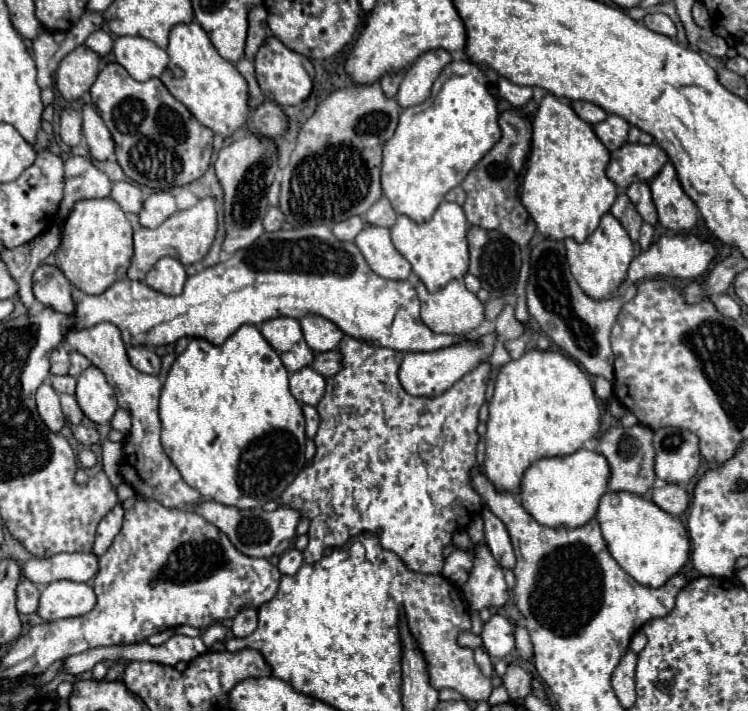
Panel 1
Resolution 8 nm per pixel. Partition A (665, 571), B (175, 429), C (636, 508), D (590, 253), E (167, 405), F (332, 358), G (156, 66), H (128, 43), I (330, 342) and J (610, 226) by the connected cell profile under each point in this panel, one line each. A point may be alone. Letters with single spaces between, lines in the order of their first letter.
A C
B E
D J
F
G H
I

